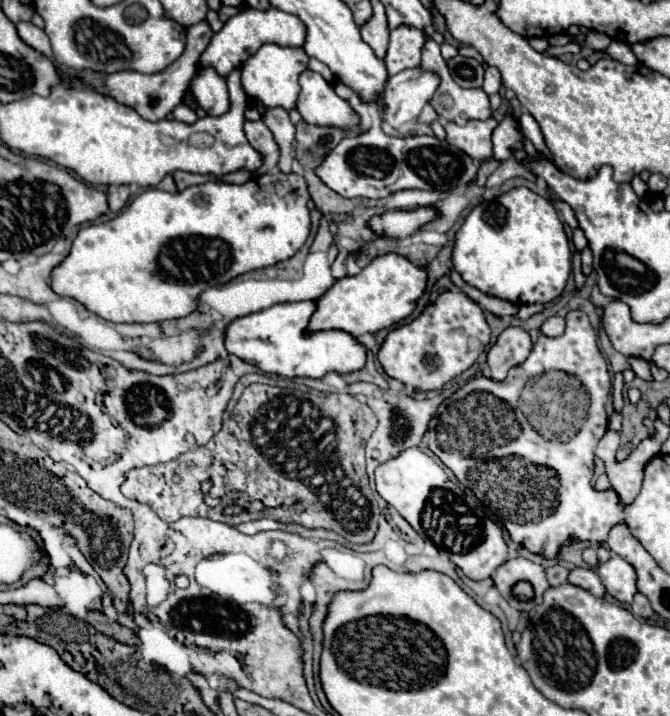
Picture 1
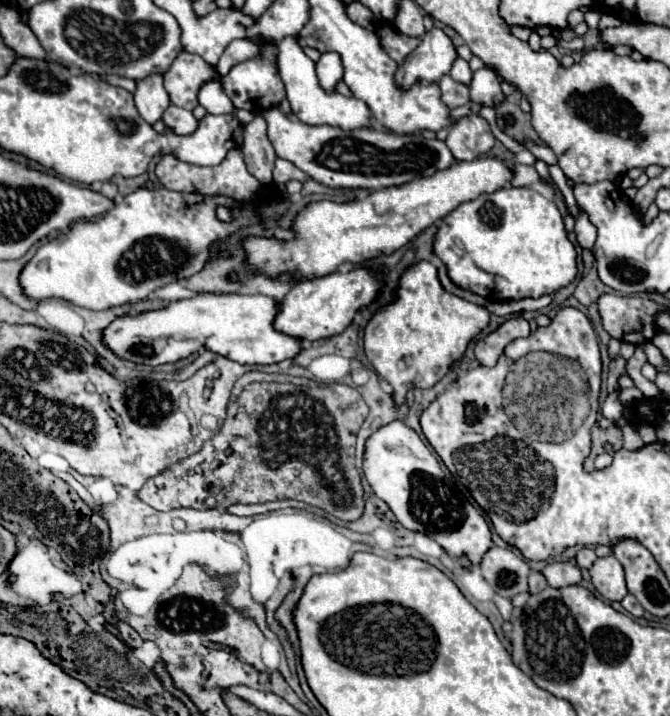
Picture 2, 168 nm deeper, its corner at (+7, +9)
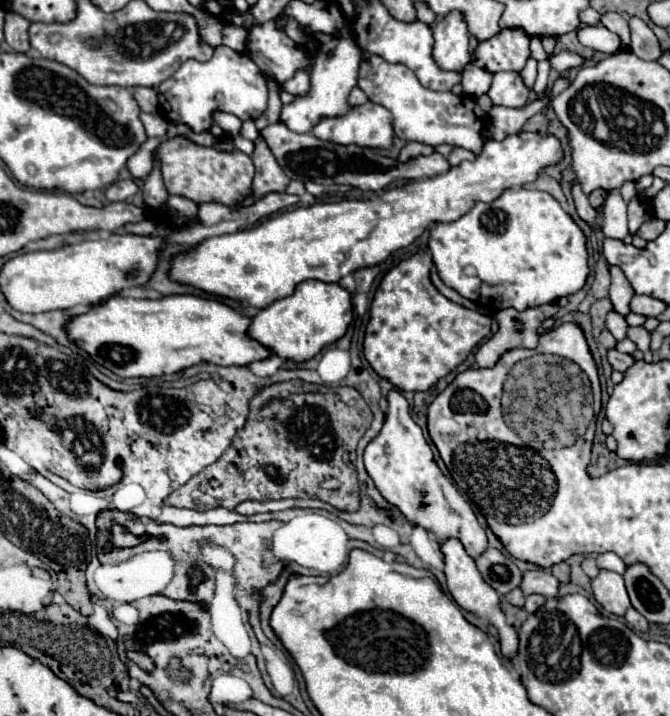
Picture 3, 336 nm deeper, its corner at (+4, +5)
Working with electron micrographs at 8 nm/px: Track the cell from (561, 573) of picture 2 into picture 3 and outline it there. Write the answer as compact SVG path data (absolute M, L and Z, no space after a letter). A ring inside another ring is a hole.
M543 569L525 571L521 579L521 591L525 595L539 593L543 597L555 597L559 591L559 581L549 571L543 571Z

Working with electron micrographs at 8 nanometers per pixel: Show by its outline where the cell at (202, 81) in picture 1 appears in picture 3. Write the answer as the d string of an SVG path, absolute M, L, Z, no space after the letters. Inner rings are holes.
M217 111L215 113L215 123L225 131L227 137L235 137L241 131L241 119L235 117L235 115L229 115L229 113Z

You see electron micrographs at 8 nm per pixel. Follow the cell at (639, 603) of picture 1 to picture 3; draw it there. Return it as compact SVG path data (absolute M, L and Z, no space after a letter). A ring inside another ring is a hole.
M633 607L625 613L625 621L629 623L629 627L631 629L635 629L635 631L647 631L649 629L649 623L647 623L647 619L641 615L641 613L637 613Z

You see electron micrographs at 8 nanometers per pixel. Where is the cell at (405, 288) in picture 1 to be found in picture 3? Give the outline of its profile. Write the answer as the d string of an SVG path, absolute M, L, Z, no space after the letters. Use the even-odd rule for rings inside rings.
M303 281L295 287L293 295L277 299L251 319L249 337L257 339L257 343L277 357L303 363L345 335L353 319L351 307L351 295L337 283Z

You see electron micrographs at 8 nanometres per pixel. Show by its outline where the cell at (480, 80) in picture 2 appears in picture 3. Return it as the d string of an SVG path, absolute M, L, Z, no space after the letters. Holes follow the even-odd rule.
M515 71L495 73L489 89L489 97L493 105L501 107L525 107L529 97L529 87L523 83L521 75Z

